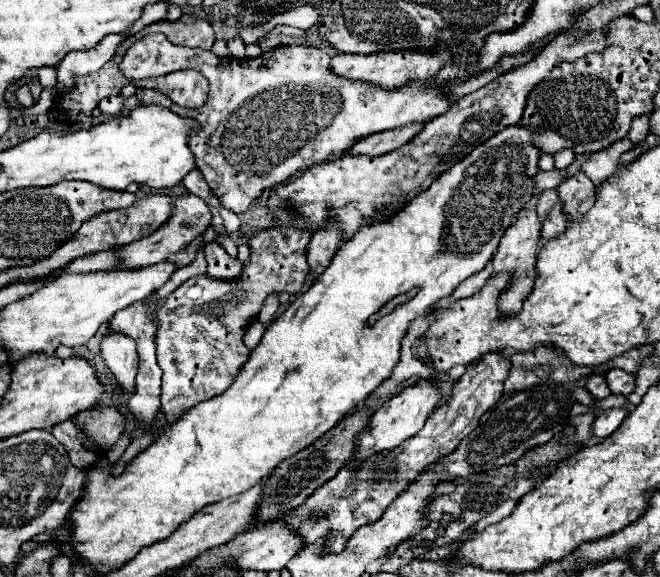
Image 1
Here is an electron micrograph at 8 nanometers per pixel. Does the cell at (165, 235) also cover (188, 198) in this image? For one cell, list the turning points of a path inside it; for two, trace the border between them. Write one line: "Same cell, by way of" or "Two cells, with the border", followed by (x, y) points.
Same cell, by way of (179, 217)

